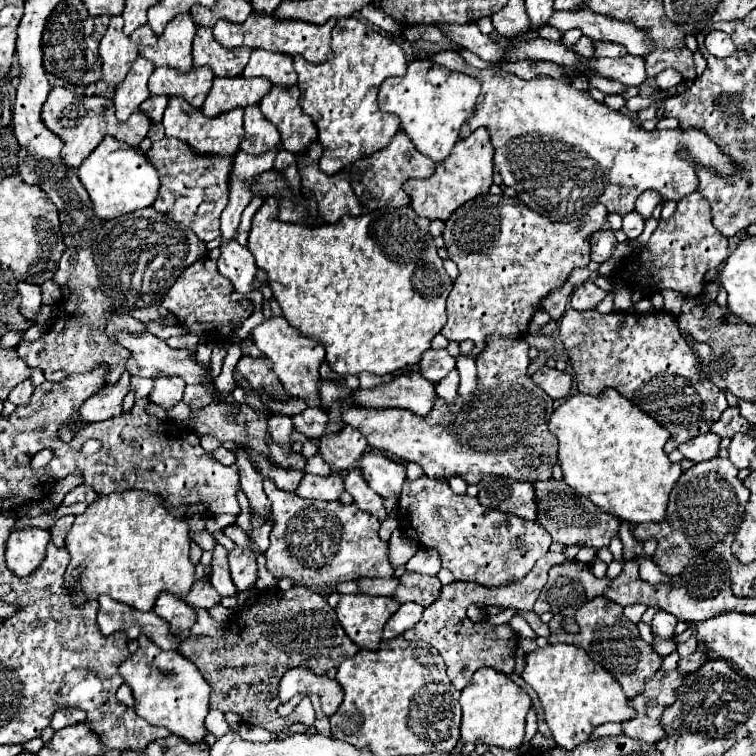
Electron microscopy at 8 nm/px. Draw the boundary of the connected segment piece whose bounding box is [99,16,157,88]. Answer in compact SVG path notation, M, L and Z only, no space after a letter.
M111 16L111 24L107 34L99 44L99 54L103 60L103 82L109 88L115 88L129 72L131 64L139 54L139 44L155 44L157 34L149 24L143 24L127 36L123 32L123 16Z

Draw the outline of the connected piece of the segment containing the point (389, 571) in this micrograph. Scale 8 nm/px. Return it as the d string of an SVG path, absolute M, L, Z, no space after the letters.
M263 476L263 488L267 498L271 500L271 522L273 522L273 530L271 530L271 544L265 550L265 558L267 558L267 570L275 576L275 578L289 578L299 586L305 588L335 588L341 582L347 580L355 580L355 578L391 578L393 576L393 568L387 560L389 556L389 546L387 542L381 542L379 538L379 522L355 508L355 504L345 506L341 502L325 502L325 500L307 500L297 496L295 492L283 492L275 486L275 482L267 476Z

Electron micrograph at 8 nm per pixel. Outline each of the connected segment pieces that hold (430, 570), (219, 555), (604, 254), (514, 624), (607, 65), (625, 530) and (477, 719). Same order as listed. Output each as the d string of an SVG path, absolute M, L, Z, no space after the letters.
M419 548L417 554L405 564L407 572L417 572L417 574L427 574L427 576L437 576L441 570L441 560L435 550L429 548Z
M215 544L211 552L213 552L213 560L211 560L211 586L221 596L237 594L237 588L231 584L231 576L229 576L227 550L221 544Z
M599 230L591 236L591 260L593 262L605 262L611 254L613 254L613 248L615 248L617 240L615 240L615 234L613 230Z
M513 616L509 622L507 622L519 636L523 636L523 638L537 638L535 636L535 632L531 630L531 626L521 618L521 616Z
M631 54L621 58L595 58L595 68L601 76L611 76L627 86L641 86L647 78L643 58Z
M620 520L619 536L623 543L623 557L625 561L643 555L643 545L632 536L630 527L631 524L629 522Z
M481 668L473 674L471 682L461 692L461 740L459 748L467 742L501 746L505 750L517 750L525 738L525 716L531 710L531 700L523 688L519 688L507 674L495 668Z

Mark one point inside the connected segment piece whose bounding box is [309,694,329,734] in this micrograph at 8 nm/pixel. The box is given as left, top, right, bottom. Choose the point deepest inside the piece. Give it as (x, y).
(321, 722)

